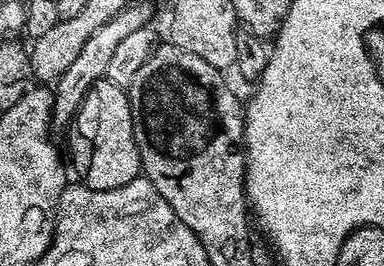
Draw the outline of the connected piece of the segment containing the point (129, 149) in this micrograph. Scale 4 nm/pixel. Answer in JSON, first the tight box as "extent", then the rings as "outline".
{"extent":[75,79,141,191],"outline":[[[99,79],[84,94],[84,100],[80,102],[80,107],[76,111],[75,127],[77,133],[80,134],[81,141],[84,142],[84,151],[88,154],[84,159],[83,186],[90,189],[98,189],[99,191],[102,189],[118,189],[130,181],[141,178],[140,154],[138,153],[138,145],[134,137],[132,110],[130,109],[130,101],[125,88],[114,85],[109,79]]]}

